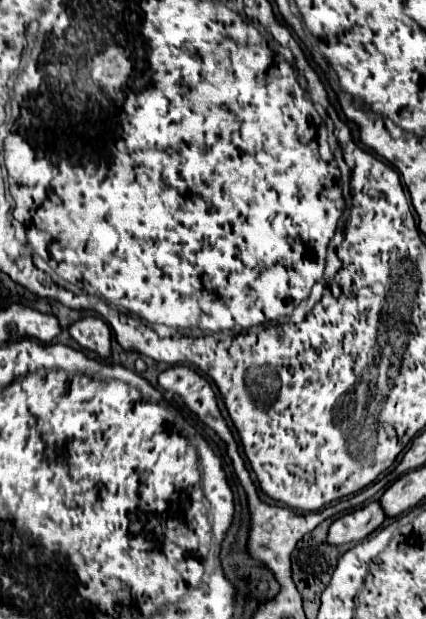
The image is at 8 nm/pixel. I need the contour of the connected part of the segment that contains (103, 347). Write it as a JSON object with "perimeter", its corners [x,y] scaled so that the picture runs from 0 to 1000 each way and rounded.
{"perimeter":[[[197,512],[164,525],[164,541],[188,554],[188,561],[230,570],[239,580],[258,577],[258,532],[230,512]]]}

